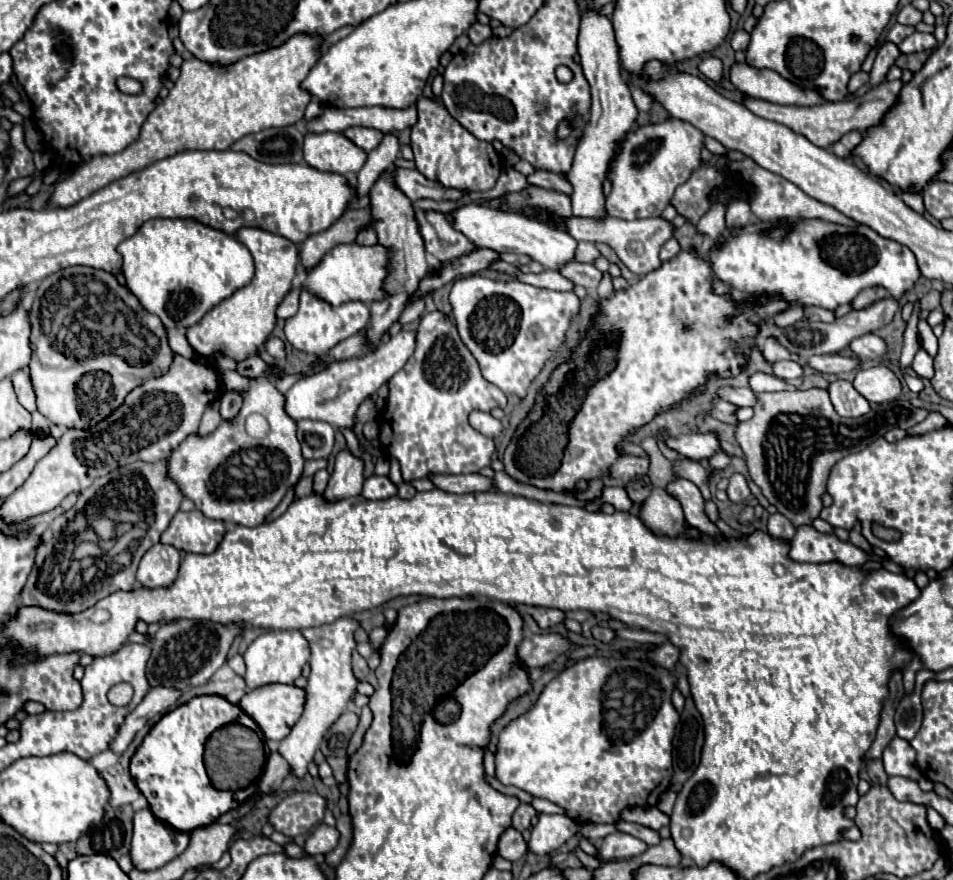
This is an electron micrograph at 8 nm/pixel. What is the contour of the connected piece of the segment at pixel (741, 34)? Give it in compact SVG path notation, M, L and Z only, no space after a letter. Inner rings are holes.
M740 29L740 31L736 31L734 35L732 35L732 47L738 51L738 49L746 49L748 47L748 43L750 43L750 33L746 33L744 29Z

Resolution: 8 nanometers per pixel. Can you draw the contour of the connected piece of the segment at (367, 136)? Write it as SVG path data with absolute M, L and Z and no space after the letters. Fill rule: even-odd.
M352 127L352 129L346 129L344 131L344 137L348 137L354 145L358 145L360 149L364 151L372 151L380 139L382 139L382 133L376 131L376 129L364 129L364 127Z

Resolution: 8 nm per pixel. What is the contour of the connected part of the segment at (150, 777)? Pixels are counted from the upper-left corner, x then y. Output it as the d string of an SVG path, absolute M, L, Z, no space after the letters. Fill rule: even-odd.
M202 695L202 697L194 697L192 701L176 707L174 711L166 713L152 729L150 733L144 737L142 745L136 749L132 761L130 761L130 773L132 779L136 781L136 787L140 789L140 793L148 799L150 811L166 825L170 825L176 831L184 831L184 833L192 833L194 829L200 827L208 827L212 825L220 815L228 813L230 809L236 809L242 801L248 799L248 791L218 791L210 785L210 779L206 775L204 769L204 761L202 761L202 753L204 753L204 743L206 739L218 729L228 725L230 721L238 721L242 709L238 709L238 705L228 703L226 699L218 697L218 695Z

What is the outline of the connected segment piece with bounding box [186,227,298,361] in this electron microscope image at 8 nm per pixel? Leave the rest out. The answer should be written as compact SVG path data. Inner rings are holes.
M242 227L236 233L236 239L242 241L254 257L256 263L254 279L246 287L240 287L236 293L232 293L232 297L220 301L220 305L210 309L196 325L188 327L186 333L196 353L214 355L214 357L228 355L234 361L246 359L264 345L276 323L276 313L274 313L276 305L290 291L290 283L298 267L296 243L280 235L268 233L258 227Z

